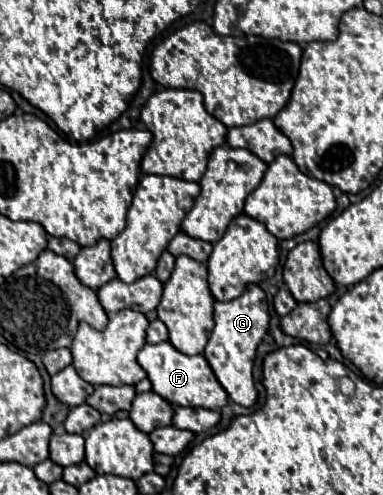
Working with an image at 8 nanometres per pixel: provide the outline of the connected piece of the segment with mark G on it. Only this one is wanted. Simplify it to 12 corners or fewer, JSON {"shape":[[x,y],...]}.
{"shape":[[259,285],[215,303],[205,347],[237,405],[257,399],[253,359],[269,329]]}

